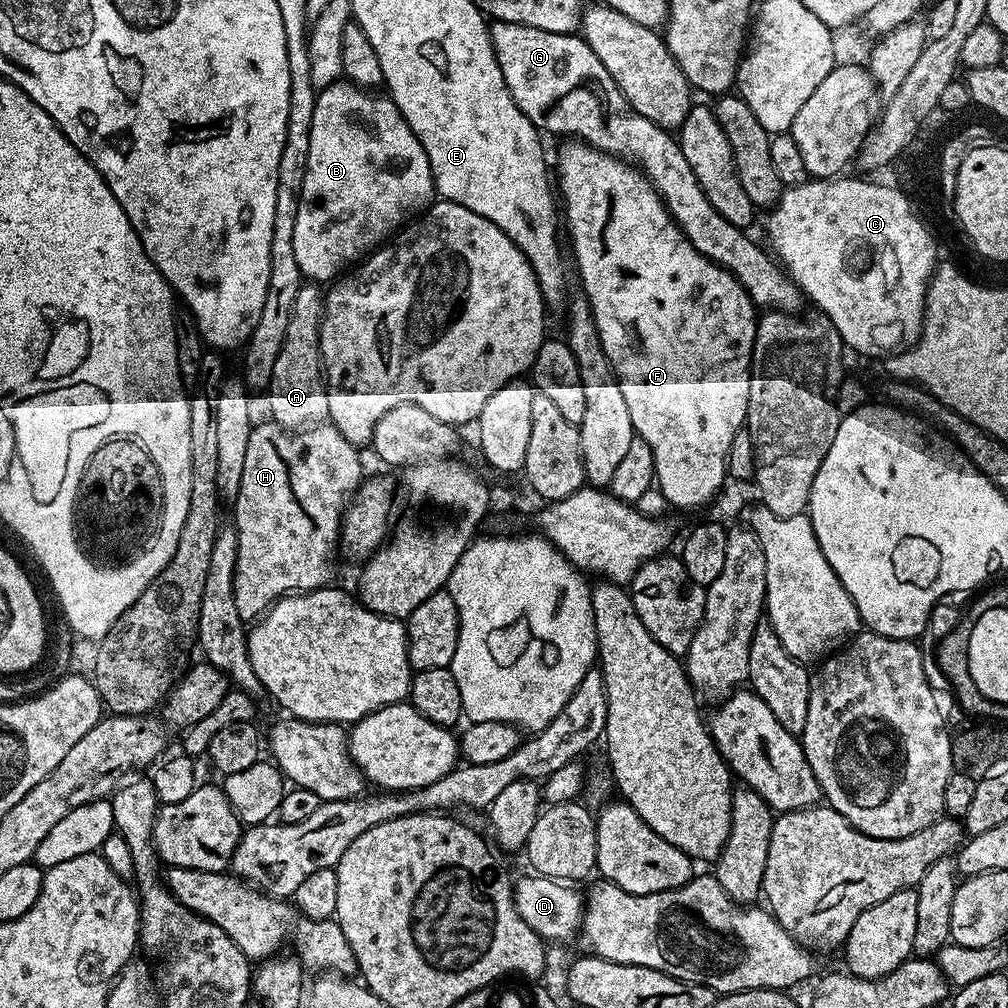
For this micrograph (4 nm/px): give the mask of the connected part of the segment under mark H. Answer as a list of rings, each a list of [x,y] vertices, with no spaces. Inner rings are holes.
[[[275,422],[267,423],[257,423],[253,427],[250,434],[250,443],[248,449],[246,449],[246,463],[242,469],[242,486],[234,498],[234,504],[236,504],[234,527],[238,534],[238,562],[236,563],[236,573],[234,574],[234,602],[238,605],[238,614],[242,614],[242,618],[246,622],[259,620],[277,600],[289,594],[311,592],[314,588],[323,588],[333,583],[332,555],[338,552],[340,522],[345,508],[348,507],[348,501],[356,493],[357,488],[360,487],[362,477],[365,475],[364,468],[360,465],[360,456],[356,453],[359,452],[357,445],[346,442],[346,438],[342,438],[342,434],[331,422],[293,432],[280,427]]]

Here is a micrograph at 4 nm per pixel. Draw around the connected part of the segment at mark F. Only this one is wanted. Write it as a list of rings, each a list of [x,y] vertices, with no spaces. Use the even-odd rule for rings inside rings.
[[[568,138],[563,141],[564,144],[556,152],[556,164],[554,160],[554,176],[560,179],[560,188],[558,184],[558,196],[562,201],[562,216],[568,219],[568,228],[566,224],[566,232],[572,235],[572,250],[576,254],[576,266],[580,270],[580,278],[584,286],[583,297],[588,301],[588,304],[592,308],[592,317],[596,323],[596,329],[598,330],[598,338],[602,342],[602,350],[606,354],[606,358],[612,363],[612,369],[614,374],[620,379],[620,385],[622,386],[622,398],[626,398],[626,406],[630,410],[630,422],[632,423],[632,431],[635,435],[640,436],[646,442],[646,446],[650,446],[650,450],[654,454],[654,470],[656,471],[655,483],[658,485],[660,492],[668,499],[669,505],[673,509],[676,508],[700,508],[703,504],[708,504],[716,495],[720,492],[720,487],[723,486],[724,480],[728,476],[728,451],[730,450],[730,442],[734,442],[734,434],[741,431],[745,427],[748,419],[748,399],[750,398],[750,378],[752,377],[752,351],[754,350],[754,338],[756,337],[756,321],[757,321],[757,305],[749,302],[748,292],[743,286],[740,285],[740,280],[732,273],[727,272],[721,264],[716,264],[708,256],[698,254],[698,250],[694,250],[694,246],[689,242],[682,234],[682,230],[672,220],[672,215],[668,213],[668,207],[664,205],[664,200],[658,193],[656,193],[656,187],[649,181],[648,177],[640,171],[634,164],[629,164],[627,160],[612,156],[608,152],[600,152],[596,148],[590,147],[590,145],[583,143],[575,138]],[[745,304],[744,312],[748,317],[743,320],[740,316],[732,316],[729,320],[723,320],[720,317],[720,311],[723,308],[729,308],[730,311],[736,312],[740,307]]]

